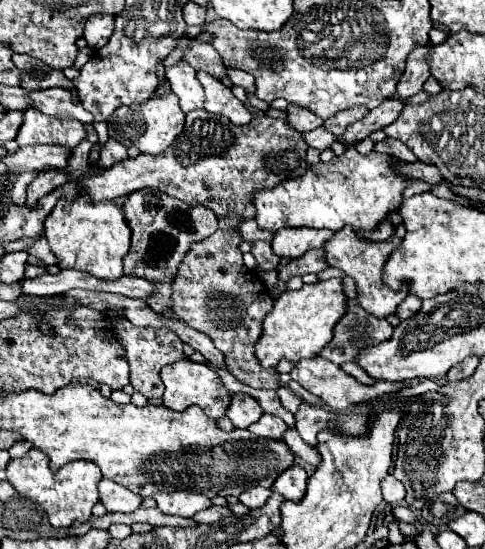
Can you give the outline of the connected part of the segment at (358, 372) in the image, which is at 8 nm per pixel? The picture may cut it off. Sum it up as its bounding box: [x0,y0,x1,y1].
[341,362,373,385]

